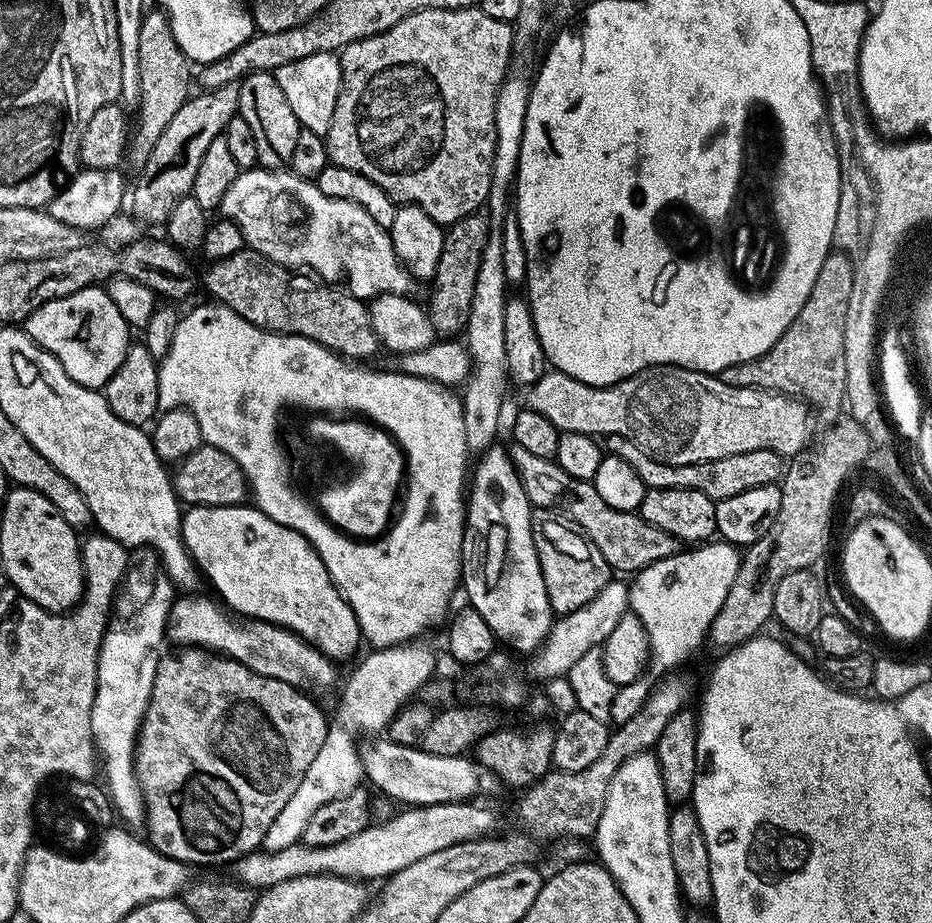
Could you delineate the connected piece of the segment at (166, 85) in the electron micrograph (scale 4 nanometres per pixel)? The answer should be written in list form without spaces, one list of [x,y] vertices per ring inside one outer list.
[[[148,10],[143,13],[141,33],[139,35],[138,69],[141,98],[138,105],[136,122],[134,118],[134,131],[130,136],[130,160],[136,164],[149,163],[154,146],[170,123],[170,118],[178,114],[178,110],[188,99],[188,80],[190,84],[190,61],[175,41],[171,32],[168,17],[163,11]]]

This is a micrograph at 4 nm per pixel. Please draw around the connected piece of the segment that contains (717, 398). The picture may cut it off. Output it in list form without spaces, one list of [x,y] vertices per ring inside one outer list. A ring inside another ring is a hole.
[[[656,364],[653,368],[644,368],[638,374],[630,378],[620,380],[617,384],[608,384],[605,388],[599,388],[586,382],[578,382],[570,378],[565,372],[549,370],[538,381],[531,384],[527,389],[527,407],[533,408],[538,414],[550,418],[550,422],[555,428],[563,432],[577,432],[595,438],[604,438],[610,434],[618,434],[622,438],[630,438],[640,448],[641,452],[650,454],[658,462],[663,464],[673,464],[674,466],[686,466],[687,464],[697,464],[703,460],[717,460],[718,458],[730,458],[730,454],[746,454],[746,450],[770,450],[777,452],[782,458],[793,458],[804,451],[813,443],[812,420],[808,417],[810,411],[807,403],[801,402],[795,396],[784,396],[781,392],[768,392],[764,388],[735,388],[720,380],[719,375],[706,372],[696,372],[692,368],[679,368],[676,364]]]

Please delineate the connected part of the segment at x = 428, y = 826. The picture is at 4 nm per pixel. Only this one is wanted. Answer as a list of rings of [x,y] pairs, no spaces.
[[[459,802],[450,804],[426,805],[424,807],[405,807],[389,824],[376,824],[364,828],[358,834],[346,838],[337,844],[325,848],[309,848],[299,842],[277,852],[257,850],[239,857],[234,867],[239,883],[250,888],[263,890],[272,888],[278,882],[286,882],[299,876],[346,876],[353,880],[366,882],[381,877],[393,876],[398,870],[434,854],[434,850],[446,850],[458,842],[479,840],[487,837],[496,824],[496,816],[488,808],[477,802]]]

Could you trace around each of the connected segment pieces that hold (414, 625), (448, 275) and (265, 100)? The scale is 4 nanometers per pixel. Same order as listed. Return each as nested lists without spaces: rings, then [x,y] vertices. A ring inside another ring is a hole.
[[[207,303],[181,317],[171,350],[159,363],[158,410],[166,413],[170,409],[184,407],[198,418],[205,437],[236,436],[236,444],[227,445],[226,451],[247,476],[255,507],[274,518],[274,522],[302,533],[312,543],[312,548],[322,558],[330,578],[336,583],[336,589],[354,610],[361,637],[367,643],[369,640],[373,649],[407,644],[423,637],[423,632],[435,620],[443,618],[462,580],[460,551],[464,541],[466,469],[470,453],[466,446],[461,397],[457,393],[455,396],[451,387],[430,380],[384,380],[380,372],[363,372],[360,369],[363,367],[349,366],[335,352],[327,351],[313,339],[267,331],[246,322],[224,304]],[[286,405],[300,408],[298,432],[306,432],[308,422],[316,420],[312,424],[314,436],[332,438],[342,450],[358,448],[358,458],[364,462],[362,472],[355,476],[348,490],[334,480],[336,470],[332,470],[332,476],[328,472],[322,478],[311,480],[311,487],[317,489],[317,498],[324,503],[324,512],[308,497],[302,473],[294,470],[294,457],[290,455],[287,443],[276,441],[275,432],[280,424],[274,413],[280,413]],[[327,408],[364,408],[364,412],[372,412],[380,424],[388,424],[403,456],[412,456],[412,484],[392,476],[393,444],[380,432],[362,424],[330,426],[330,422],[326,422],[330,414],[324,412]]]
[[[472,213],[449,225],[444,234],[443,252],[438,260],[438,270],[432,279],[434,290],[427,304],[432,328],[442,338],[459,335],[468,322],[470,302],[473,301],[474,282],[477,281],[478,264],[488,242],[489,224],[485,213]]]
[[[251,72],[238,84],[238,115],[246,118],[258,145],[258,165],[269,172],[287,169],[292,163],[294,146],[298,143],[298,134],[302,130],[294,110],[286,102],[282,88],[278,86],[271,72]]]

